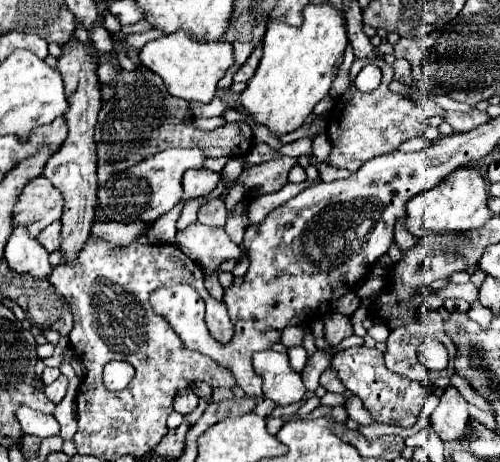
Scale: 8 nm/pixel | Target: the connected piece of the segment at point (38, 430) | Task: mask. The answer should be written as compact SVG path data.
M18 405L16 409L16 419L20 421L22 425L22 431L24 433L30 433L30 435L38 435L38 437L50 437L50 435L58 435L60 431L60 425L58 421L54 419L54 415L46 415L42 411L36 411L36 409L30 409L26 405Z

